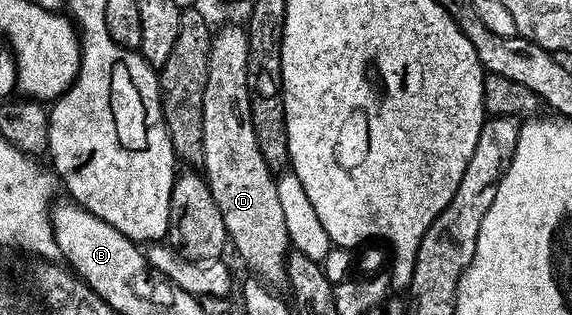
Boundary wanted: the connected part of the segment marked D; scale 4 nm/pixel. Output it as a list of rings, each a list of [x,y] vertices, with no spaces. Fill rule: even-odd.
[[[227,25],[211,39],[207,82],[203,96],[203,160],[206,185],[225,219],[230,244],[260,281],[283,287],[287,283],[287,255],[291,249],[285,215],[277,196],[277,177],[265,163],[251,118],[251,92],[247,86],[247,34]]]

